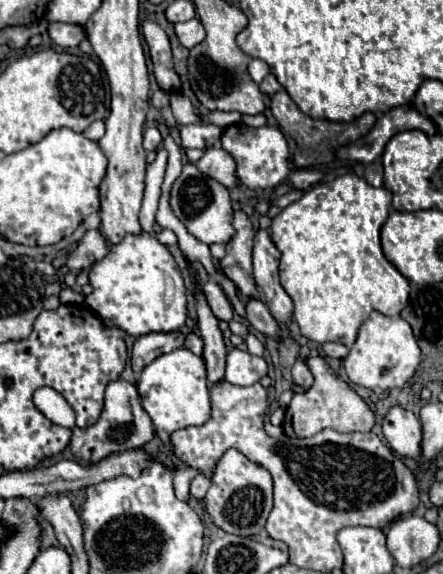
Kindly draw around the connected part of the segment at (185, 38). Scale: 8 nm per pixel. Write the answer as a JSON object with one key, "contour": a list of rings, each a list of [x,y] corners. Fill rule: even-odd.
{"contour":[[[196,17],[187,20],[187,22],[174,24],[174,31],[175,34],[177,34],[177,38],[179,38],[179,42],[181,42],[185,48],[197,46],[206,36],[204,26]]]}

